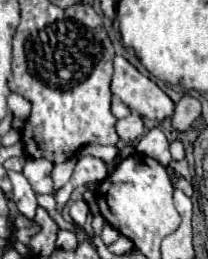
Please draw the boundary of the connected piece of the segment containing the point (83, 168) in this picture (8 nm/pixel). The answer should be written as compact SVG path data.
M80 157L76 163L76 169L72 173L72 179L58 189L56 193L56 203L58 203L58 211L62 211L62 207L66 205L66 201L70 199L72 191L76 187L84 187L88 181L102 181L106 177L106 163L102 159L96 157Z

